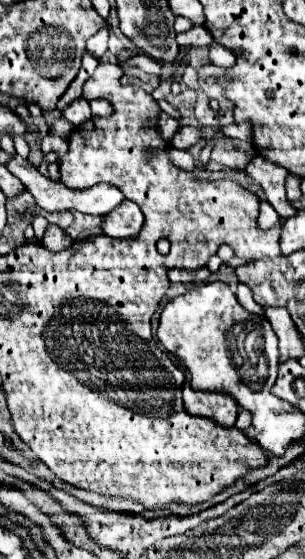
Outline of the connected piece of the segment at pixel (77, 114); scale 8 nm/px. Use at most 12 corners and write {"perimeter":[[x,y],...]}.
{"perimeter":[[76,100],[62,114],[75,127],[92,118],[89,102]]}

